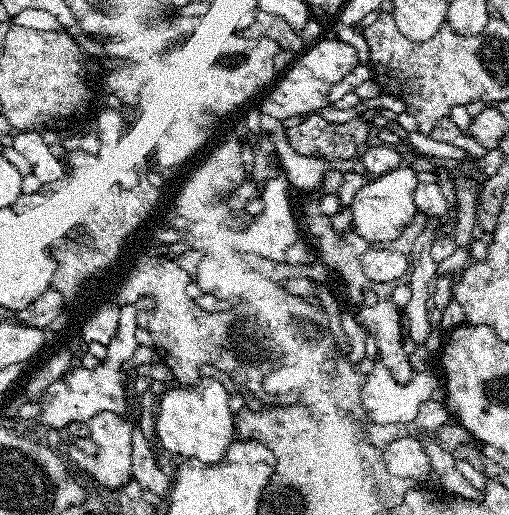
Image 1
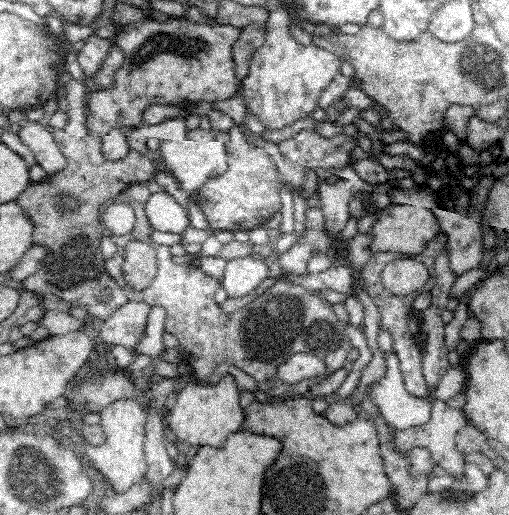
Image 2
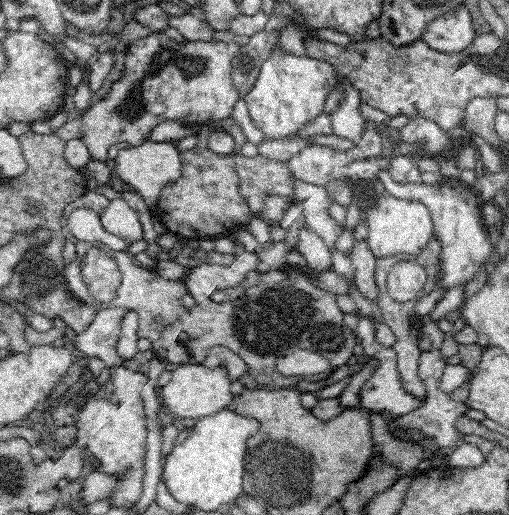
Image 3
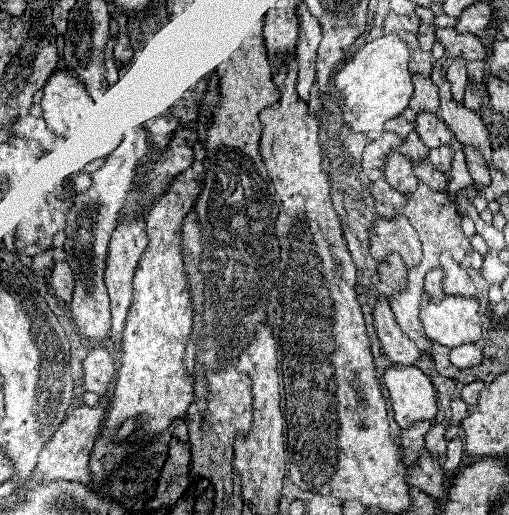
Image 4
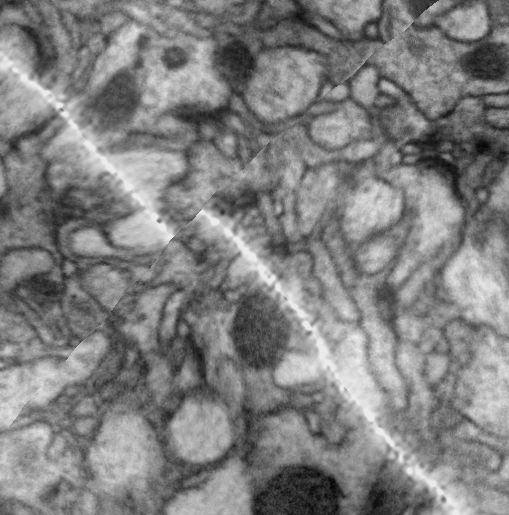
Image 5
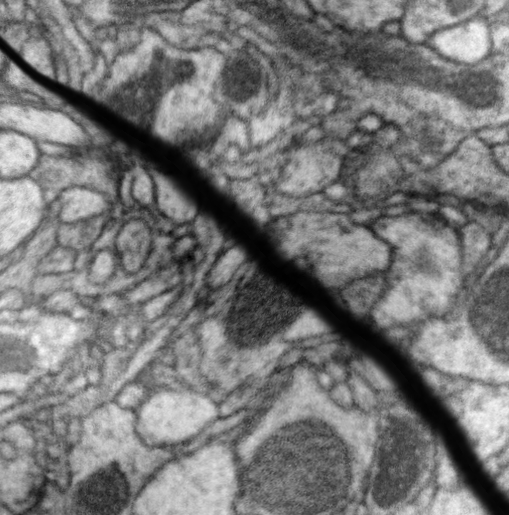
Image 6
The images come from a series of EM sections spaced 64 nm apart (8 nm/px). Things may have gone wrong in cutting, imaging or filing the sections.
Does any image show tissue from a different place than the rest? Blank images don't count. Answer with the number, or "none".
4

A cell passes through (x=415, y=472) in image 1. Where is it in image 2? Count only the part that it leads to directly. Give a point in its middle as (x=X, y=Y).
(x=421, y=462)

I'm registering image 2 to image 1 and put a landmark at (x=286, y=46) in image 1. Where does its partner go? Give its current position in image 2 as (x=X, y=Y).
(x=250, y=33)

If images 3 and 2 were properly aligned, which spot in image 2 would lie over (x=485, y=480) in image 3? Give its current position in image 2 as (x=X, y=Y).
(x=483, y=508)

